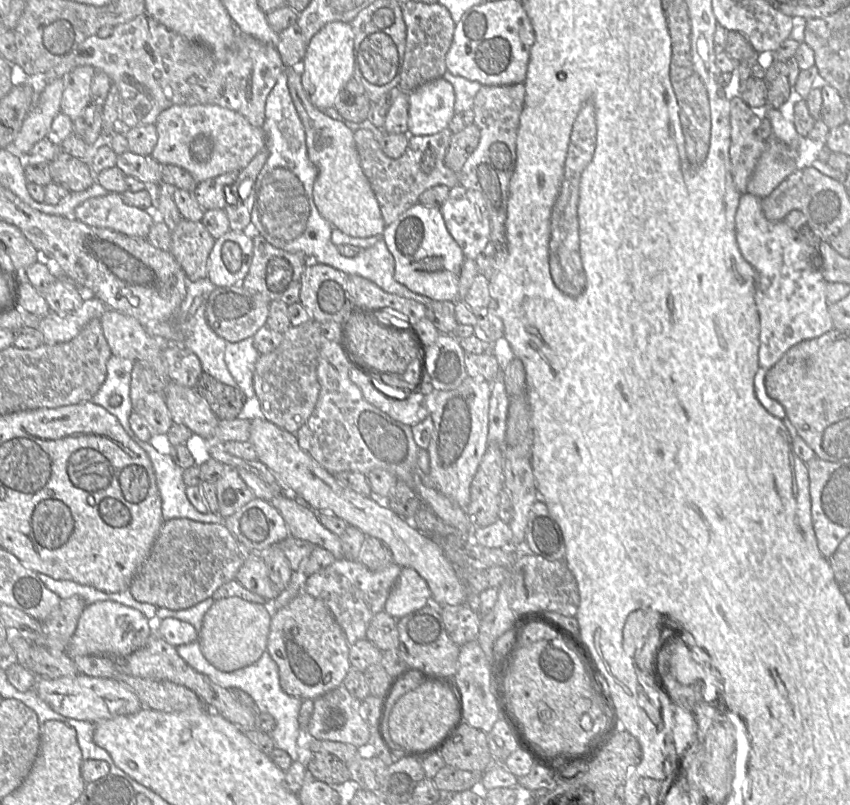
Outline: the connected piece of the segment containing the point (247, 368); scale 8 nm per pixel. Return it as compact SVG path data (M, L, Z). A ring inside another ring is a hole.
M252 337L239 342L228 342L226 345L224 355L226 366L239 389L246 396L246 402L256 397L253 388L253 373L259 356L259 352L253 345Z

